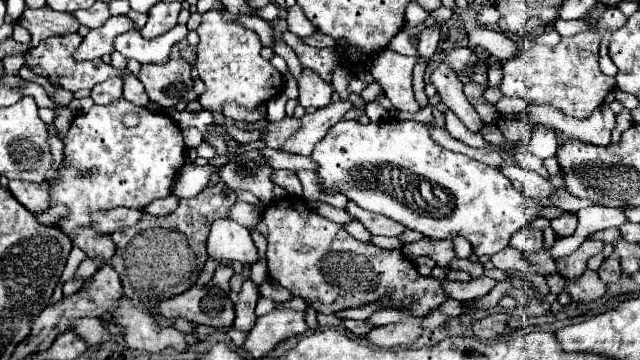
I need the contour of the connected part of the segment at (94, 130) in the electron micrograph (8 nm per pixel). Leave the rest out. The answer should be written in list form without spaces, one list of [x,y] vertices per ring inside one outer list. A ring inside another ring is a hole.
[[[120,98],[106,106],[92,106],[86,114],[80,114],[72,120],[68,134],[62,138],[64,142],[64,166],[58,170],[58,178],[50,180],[50,206],[64,204],[68,214],[60,218],[60,230],[72,238],[72,234],[80,228],[92,228],[90,214],[98,210],[110,210],[116,206],[126,208],[146,208],[158,198],[166,198],[172,194],[172,182],[176,172],[182,168],[186,160],[186,146],[182,140],[180,128],[170,120],[170,116],[152,112],[142,106],[134,106],[132,102]],[[128,112],[136,112],[138,126],[124,126],[122,118]]]

